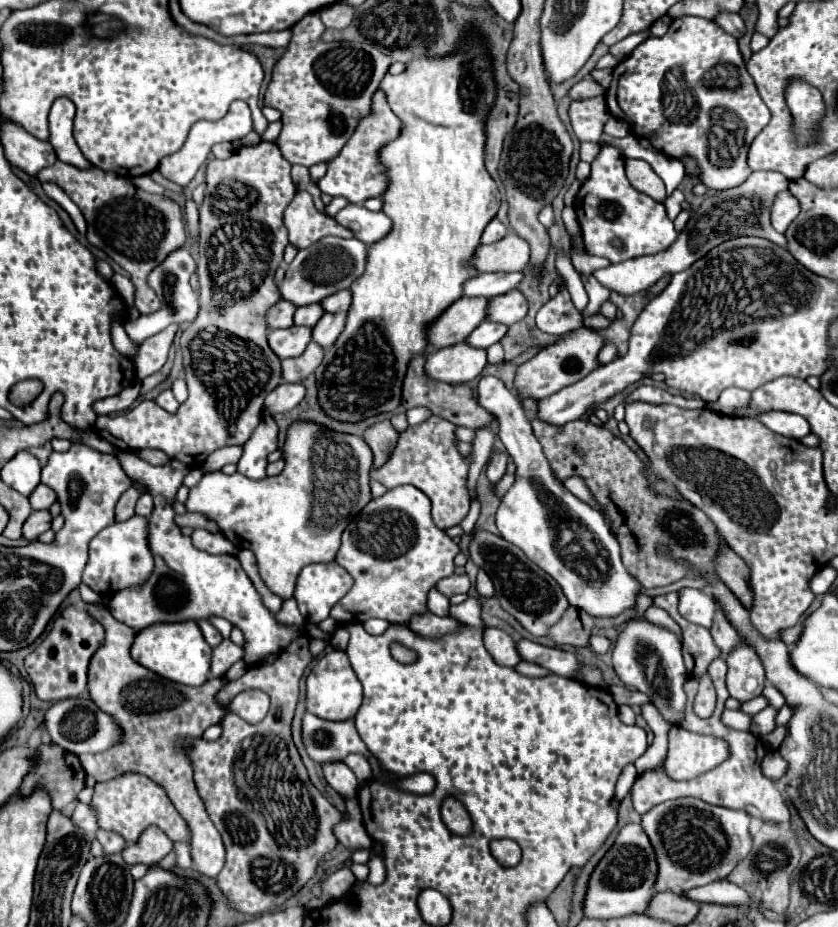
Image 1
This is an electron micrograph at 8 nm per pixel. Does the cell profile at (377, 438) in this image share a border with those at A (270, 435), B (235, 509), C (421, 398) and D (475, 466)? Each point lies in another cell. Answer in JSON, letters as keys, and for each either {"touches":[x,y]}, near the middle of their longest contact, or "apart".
{"A":"apart","B":{"touches":[370,449]},"C":"apart","D":"apart"}

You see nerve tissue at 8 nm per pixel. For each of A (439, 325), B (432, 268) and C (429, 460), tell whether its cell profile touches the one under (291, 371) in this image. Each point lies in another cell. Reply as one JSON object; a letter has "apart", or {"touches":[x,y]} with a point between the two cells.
{"A":"apart","B":{"touches":[320,362]},"C":"apart"}

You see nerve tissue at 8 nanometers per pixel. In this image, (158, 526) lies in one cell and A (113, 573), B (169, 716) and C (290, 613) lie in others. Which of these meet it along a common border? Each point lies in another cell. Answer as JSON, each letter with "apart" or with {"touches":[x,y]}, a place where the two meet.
{"A":{"touches":[153,562]},"B":{"touches":[117,619]},"C":{"touches":[287,623]}}

